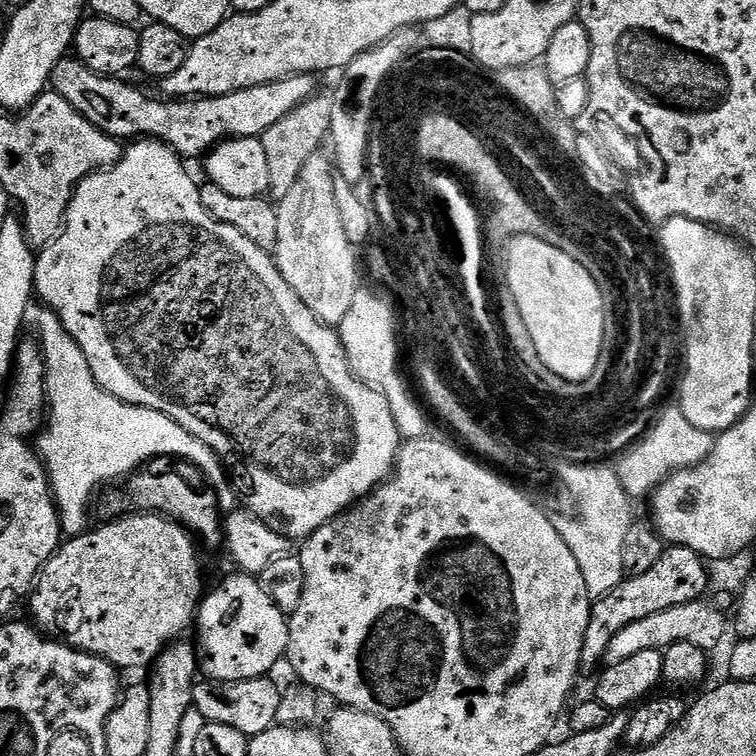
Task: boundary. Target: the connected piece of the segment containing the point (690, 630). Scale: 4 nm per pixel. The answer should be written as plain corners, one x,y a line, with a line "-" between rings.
691,600
688,603
676,604
666,610
656,611
654,614
646,615
642,619
633,621
613,633
613,638
609,643
611,651
616,652
617,659
622,659
636,654
638,650
667,648
671,644
684,643
698,646
705,652
711,649
720,640
720,618
721,615
705,601

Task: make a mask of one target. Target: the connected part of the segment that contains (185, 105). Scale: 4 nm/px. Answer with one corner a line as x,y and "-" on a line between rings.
75,58
60,60
52,71
50,81
51,91
57,92
78,114
82,114
95,128
102,130
108,136
125,138
151,138
168,145
177,156
203,157
205,153
216,147
225,138
238,136
255,136
260,138
263,132
274,123
277,123
284,115
288,115
297,105
303,103
313,95
316,84
311,75
297,74
283,76
280,80
271,80
258,86
240,88
230,94
221,96
197,96
195,98
161,98
159,95
147,96
140,88
132,84
123,84
123,79
103,76
94,70
90,70
82,61

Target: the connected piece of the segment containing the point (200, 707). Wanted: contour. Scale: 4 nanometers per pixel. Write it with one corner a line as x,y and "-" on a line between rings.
267,675
249,680
210,680
200,678
192,685
192,708
204,722
222,722
222,726
234,726
244,736
254,737
273,727
280,716
282,688

